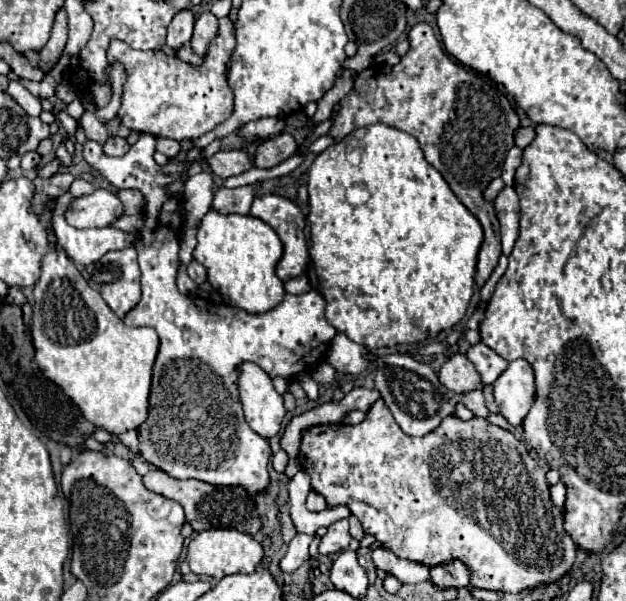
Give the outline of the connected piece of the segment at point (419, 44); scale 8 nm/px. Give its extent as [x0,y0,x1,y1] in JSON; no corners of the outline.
[329,22,519,286]

